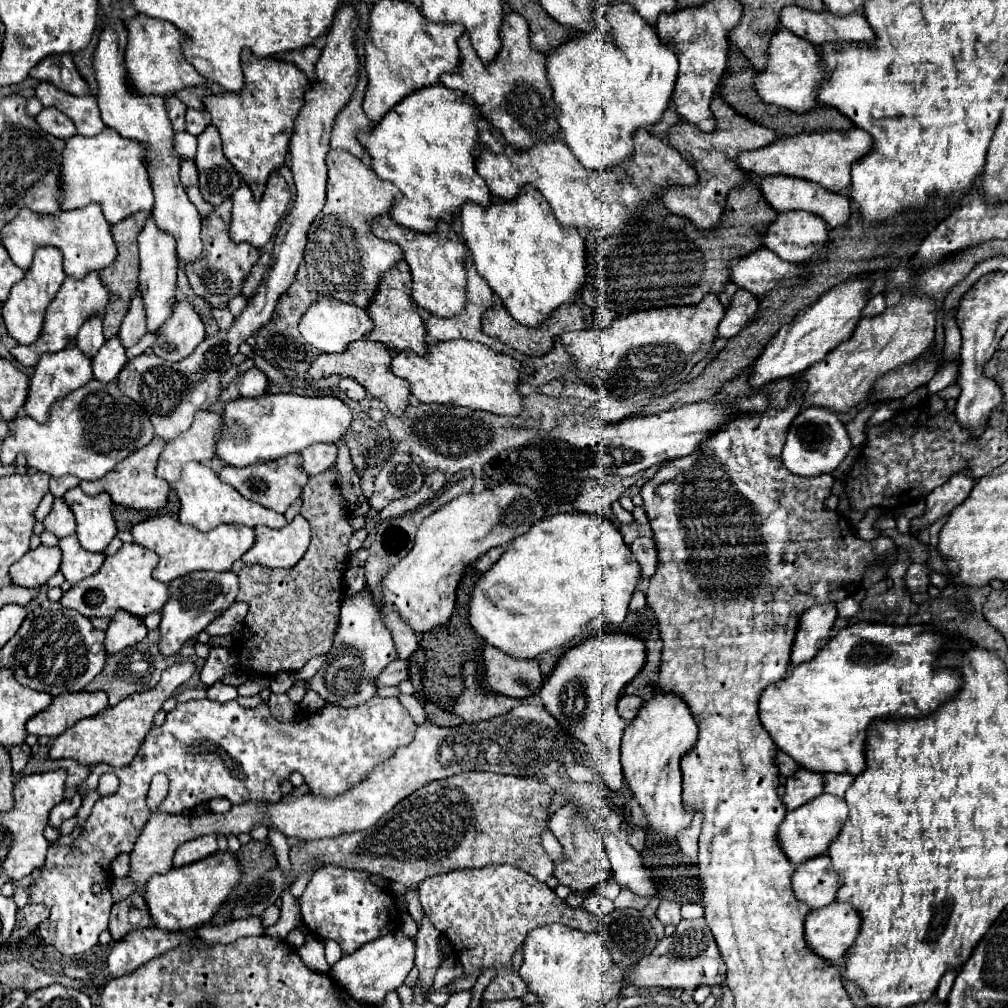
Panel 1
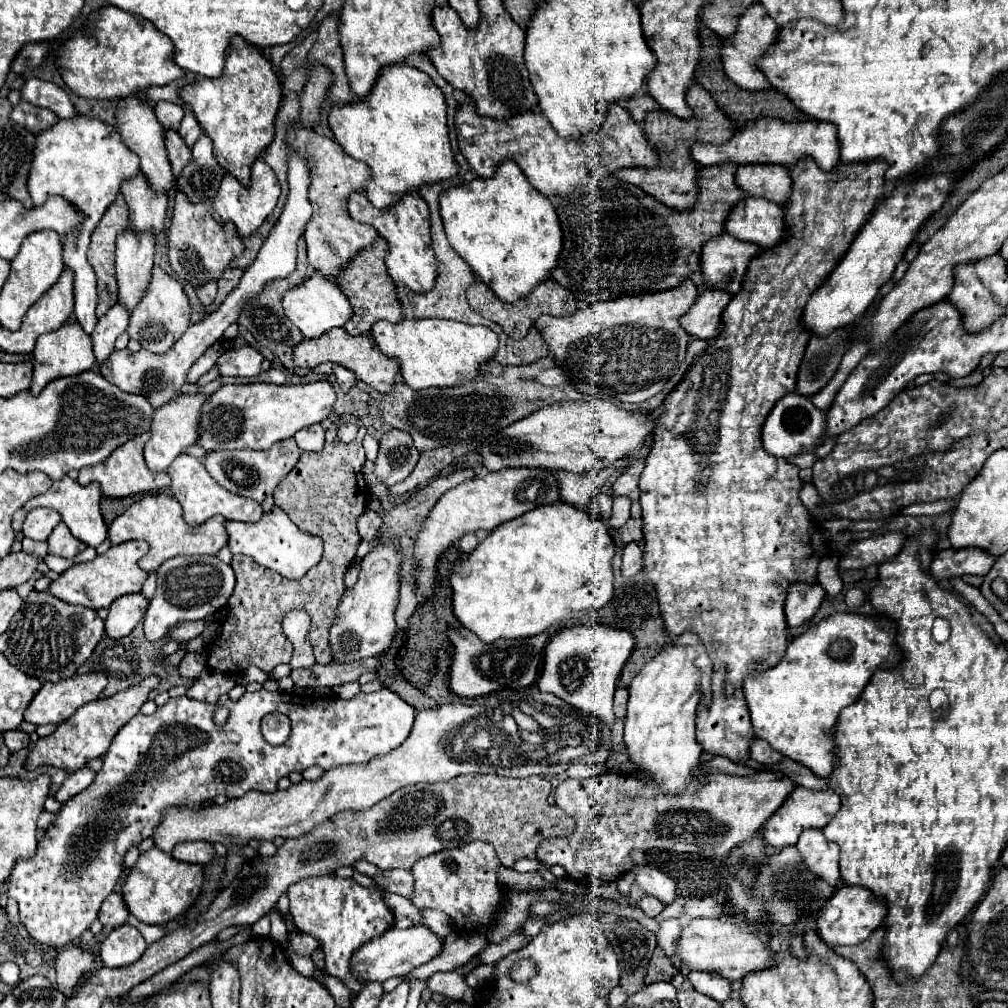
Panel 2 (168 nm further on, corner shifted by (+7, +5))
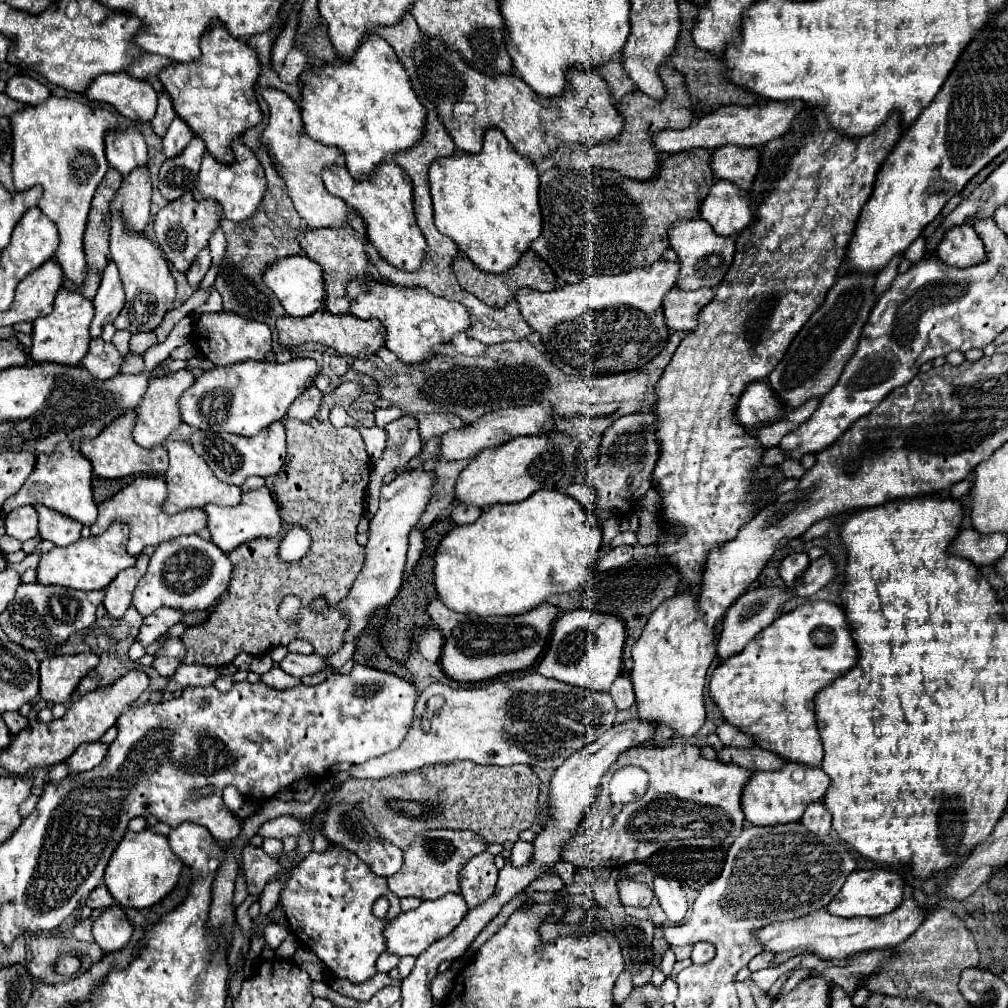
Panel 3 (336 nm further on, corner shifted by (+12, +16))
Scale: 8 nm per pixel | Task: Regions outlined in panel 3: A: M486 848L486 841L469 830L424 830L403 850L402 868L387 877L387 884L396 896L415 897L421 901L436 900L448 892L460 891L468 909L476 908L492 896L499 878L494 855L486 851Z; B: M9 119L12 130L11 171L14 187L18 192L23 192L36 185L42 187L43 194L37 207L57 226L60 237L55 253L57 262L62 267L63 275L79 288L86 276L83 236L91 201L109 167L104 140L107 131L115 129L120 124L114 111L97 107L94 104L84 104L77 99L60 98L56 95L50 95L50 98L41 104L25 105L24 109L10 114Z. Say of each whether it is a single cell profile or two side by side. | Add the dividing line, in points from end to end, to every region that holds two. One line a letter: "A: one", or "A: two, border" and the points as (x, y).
A: two, border (485, 851), (480, 851), (473, 855), (459, 870), (458, 886), (460, 890)
B: one

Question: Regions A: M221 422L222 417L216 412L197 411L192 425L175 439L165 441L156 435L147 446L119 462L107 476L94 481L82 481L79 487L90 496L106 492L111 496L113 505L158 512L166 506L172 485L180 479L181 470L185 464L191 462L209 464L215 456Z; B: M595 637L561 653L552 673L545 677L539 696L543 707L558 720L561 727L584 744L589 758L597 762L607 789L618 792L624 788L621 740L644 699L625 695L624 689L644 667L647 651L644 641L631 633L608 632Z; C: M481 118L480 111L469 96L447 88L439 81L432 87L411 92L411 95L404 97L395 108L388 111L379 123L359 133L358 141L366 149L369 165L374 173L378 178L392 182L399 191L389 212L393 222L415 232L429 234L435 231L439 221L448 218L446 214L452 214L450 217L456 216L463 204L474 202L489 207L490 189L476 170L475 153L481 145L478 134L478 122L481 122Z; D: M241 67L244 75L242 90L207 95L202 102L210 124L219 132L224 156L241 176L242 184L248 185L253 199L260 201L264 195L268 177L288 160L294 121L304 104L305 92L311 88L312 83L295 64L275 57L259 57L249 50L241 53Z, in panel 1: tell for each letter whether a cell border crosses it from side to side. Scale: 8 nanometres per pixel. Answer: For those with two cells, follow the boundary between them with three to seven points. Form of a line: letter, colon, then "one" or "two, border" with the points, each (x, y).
A: two, border (167, 441), (156, 460), (155, 473), (171, 485)
B: two, border (623, 693), (617, 699), (616, 710), (628, 723)
C: one
D: one

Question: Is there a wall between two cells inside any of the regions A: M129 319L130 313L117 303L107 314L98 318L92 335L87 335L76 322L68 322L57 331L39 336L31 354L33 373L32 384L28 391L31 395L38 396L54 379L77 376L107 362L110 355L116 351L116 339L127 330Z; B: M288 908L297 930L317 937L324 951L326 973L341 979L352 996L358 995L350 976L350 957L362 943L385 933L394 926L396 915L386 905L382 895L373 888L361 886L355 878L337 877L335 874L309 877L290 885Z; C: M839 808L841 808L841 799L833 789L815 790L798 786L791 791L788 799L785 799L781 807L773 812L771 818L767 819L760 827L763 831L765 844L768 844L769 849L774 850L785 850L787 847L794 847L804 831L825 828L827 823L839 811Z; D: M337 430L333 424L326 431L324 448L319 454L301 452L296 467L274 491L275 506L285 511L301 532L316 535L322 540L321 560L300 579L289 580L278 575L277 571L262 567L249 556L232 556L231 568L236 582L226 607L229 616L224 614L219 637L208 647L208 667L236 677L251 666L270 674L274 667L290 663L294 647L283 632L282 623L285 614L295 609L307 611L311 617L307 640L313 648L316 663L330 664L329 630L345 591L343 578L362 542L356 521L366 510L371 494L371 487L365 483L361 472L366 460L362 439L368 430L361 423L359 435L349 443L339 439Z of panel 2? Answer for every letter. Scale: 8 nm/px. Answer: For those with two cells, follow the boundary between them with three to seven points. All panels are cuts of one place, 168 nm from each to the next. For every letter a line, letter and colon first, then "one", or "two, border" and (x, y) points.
A: two, border (90, 335), (92, 350), (96, 365)
B: one
C: one
D: one

